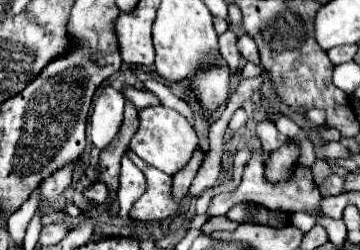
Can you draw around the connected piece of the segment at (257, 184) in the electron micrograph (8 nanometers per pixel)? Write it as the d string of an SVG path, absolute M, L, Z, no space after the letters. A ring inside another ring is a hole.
M255 151L249 165L245 167L243 171L243 181L241 185L233 191L233 193L225 193L225 195L217 195L213 201L211 201L211 207L209 207L209 215L225 215L233 205L241 203L241 201L251 201L251 203L257 203L257 205L265 205L267 209L281 209L281 211L315 211L319 201L321 201L321 193L319 193L319 187L315 185L313 181L313 175L309 171L309 167L303 167L299 165L295 169L295 173L291 175L291 181L283 181L283 185L275 185L271 181L267 181L263 177L263 163L261 163L261 151Z

